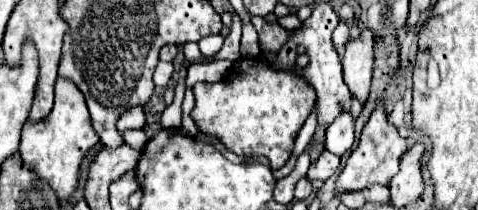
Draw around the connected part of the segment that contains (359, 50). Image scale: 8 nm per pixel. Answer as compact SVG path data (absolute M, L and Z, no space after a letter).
M361 30L359 38L351 38L345 44L345 52L341 56L343 64L343 80L349 86L351 94L359 98L363 104L369 96L371 72L373 72L373 44L375 36L371 30Z

